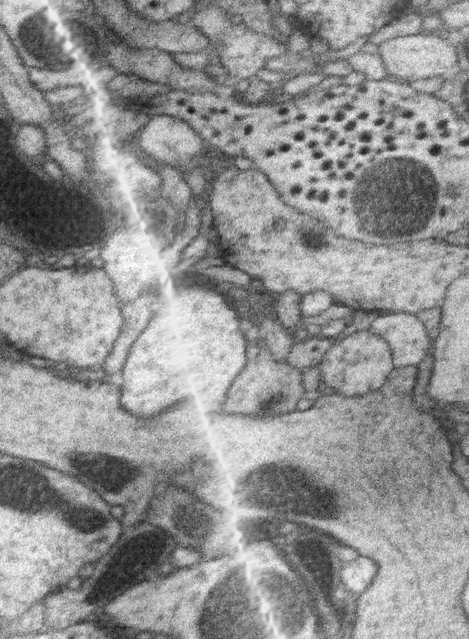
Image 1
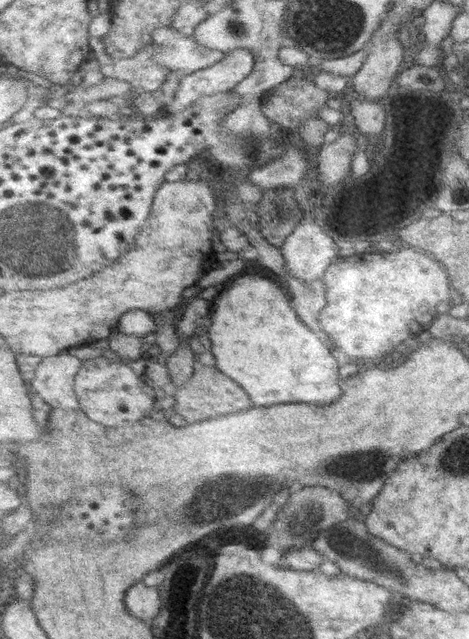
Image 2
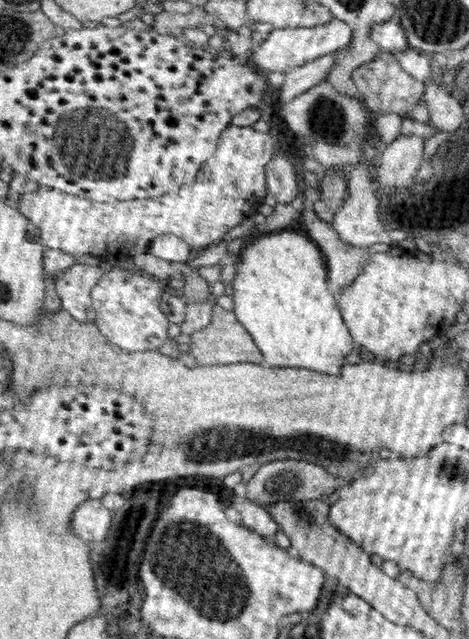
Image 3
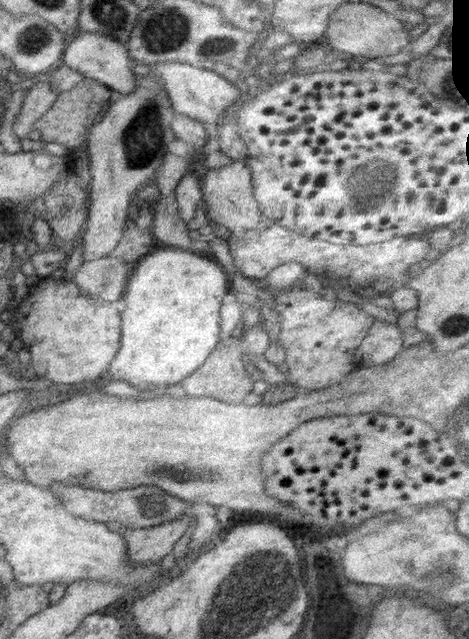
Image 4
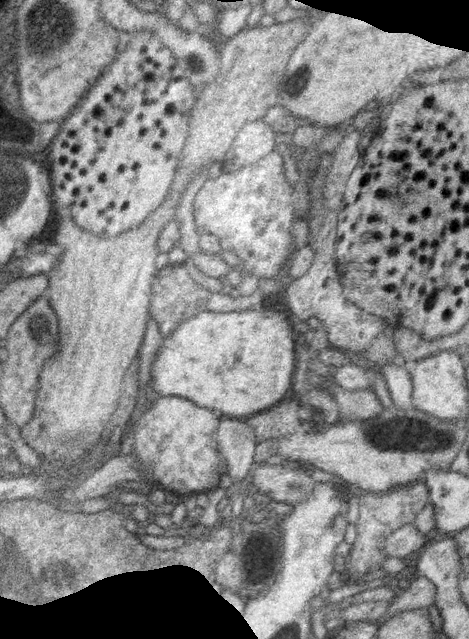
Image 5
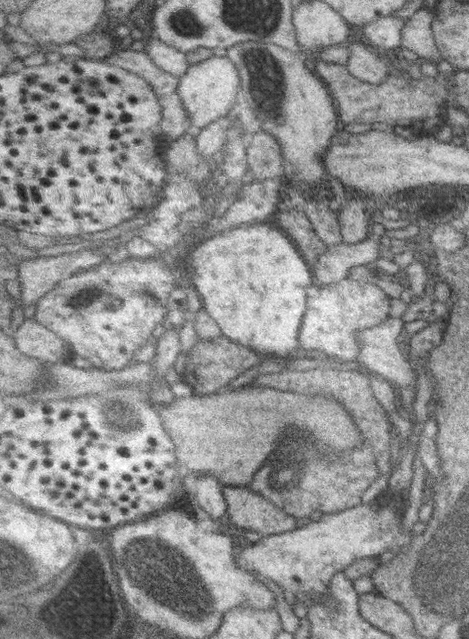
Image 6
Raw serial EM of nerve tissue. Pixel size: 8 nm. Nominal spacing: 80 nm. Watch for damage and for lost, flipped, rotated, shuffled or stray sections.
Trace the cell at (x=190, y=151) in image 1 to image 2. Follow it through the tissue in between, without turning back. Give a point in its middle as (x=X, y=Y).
(x=256, y=21)

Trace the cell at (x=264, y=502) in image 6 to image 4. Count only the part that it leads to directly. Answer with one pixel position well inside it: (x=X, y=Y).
(x=148, y=546)

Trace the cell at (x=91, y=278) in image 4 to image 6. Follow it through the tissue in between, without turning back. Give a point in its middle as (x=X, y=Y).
(x=333, y=267)

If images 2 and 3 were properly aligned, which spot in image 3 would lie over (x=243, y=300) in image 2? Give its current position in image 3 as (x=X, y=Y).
(x=278, y=259)

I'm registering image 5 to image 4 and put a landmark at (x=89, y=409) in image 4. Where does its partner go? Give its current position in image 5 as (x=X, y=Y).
(x=110, y=411)

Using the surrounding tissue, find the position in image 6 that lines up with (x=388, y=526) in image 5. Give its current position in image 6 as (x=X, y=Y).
(x=363, y=91)

